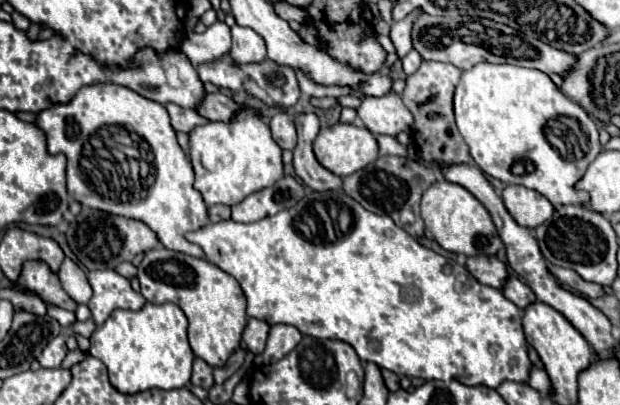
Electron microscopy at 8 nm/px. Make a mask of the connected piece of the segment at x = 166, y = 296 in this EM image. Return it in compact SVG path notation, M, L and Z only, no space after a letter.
M165 247L145 253L137 277L141 281L141 295L149 303L175 303L181 307L189 319L189 343L193 353L211 367L225 365L229 355L239 347L243 327L247 325L245 299L239 283L205 259L195 259Z

